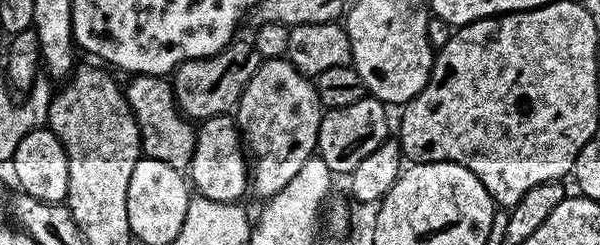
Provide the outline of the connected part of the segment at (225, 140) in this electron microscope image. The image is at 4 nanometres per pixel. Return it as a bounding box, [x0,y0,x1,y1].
[189,114,249,202]

